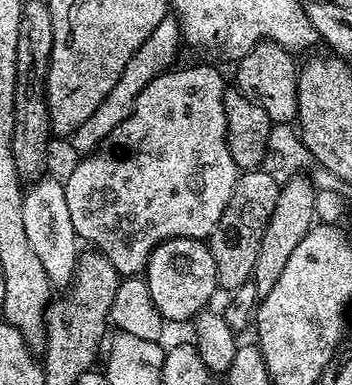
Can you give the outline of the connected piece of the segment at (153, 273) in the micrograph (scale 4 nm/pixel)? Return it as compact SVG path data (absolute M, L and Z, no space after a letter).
M174 238L159 244L148 259L146 281L154 306L168 322L191 321L211 305L212 295L218 292L214 258L204 240Z

